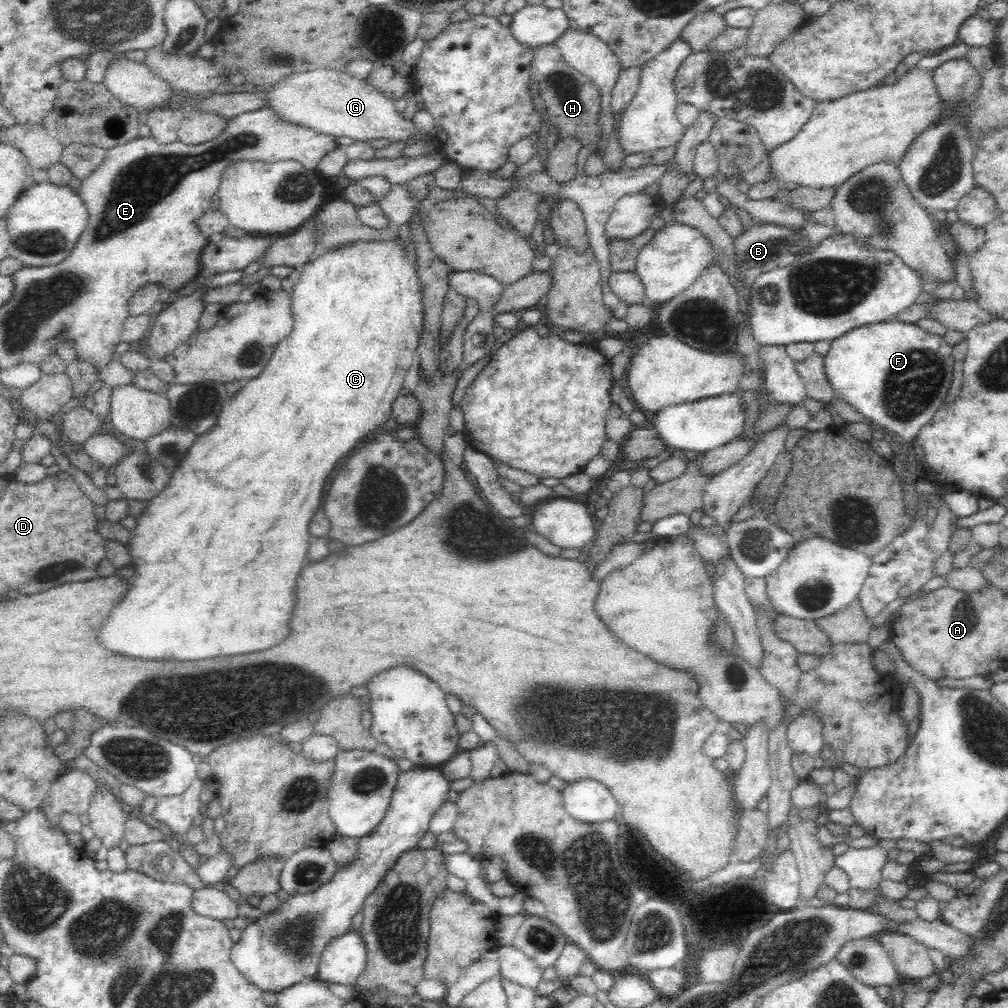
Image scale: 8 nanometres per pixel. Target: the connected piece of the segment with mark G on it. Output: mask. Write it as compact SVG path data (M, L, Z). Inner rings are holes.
M325 65L284 77L265 91L265 100L265 106L286 122L307 126L332 137L345 137L348 141L368 142L382 138L391 142L405 141L410 140L412 135L422 139L413 119L404 119L402 113L394 107L394 100L368 84L366 79L356 78L345 70L327 68Z

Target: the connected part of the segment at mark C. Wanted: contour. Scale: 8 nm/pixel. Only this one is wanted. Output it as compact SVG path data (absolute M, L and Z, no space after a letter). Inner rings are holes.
M402 238L391 241L356 241L331 249L327 254L305 262L294 279L296 284L291 294L292 332L278 342L264 370L256 378L244 381L242 388L224 404L217 424L208 433L196 437L194 444L174 468L164 490L148 500L144 512L136 517L136 526L130 531L130 540L125 545L132 557L129 566L135 568L134 576L128 580L130 590L124 594L124 600L108 614L100 630L102 644L112 652L146 660L204 660L212 656L268 650L290 634L288 618L297 599L294 594L295 578L307 559L306 552L311 537L308 522L321 508L324 484L328 482L332 468L336 468L336 464L346 458L348 452L352 452L358 442L362 442L362 438L374 434L374 430L389 420L392 402L398 398L406 372L412 366L424 322L422 284L416 273L416 260L410 259L408 247L404 245Z

